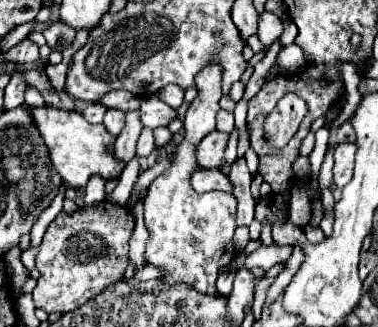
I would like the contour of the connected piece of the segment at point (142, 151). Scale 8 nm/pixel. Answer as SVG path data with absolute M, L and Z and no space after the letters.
M144 128L142 134L140 134L140 138L138 138L138 144L136 144L136 156L138 158L148 158L154 148L156 148L156 144L154 144L152 130L150 128Z

